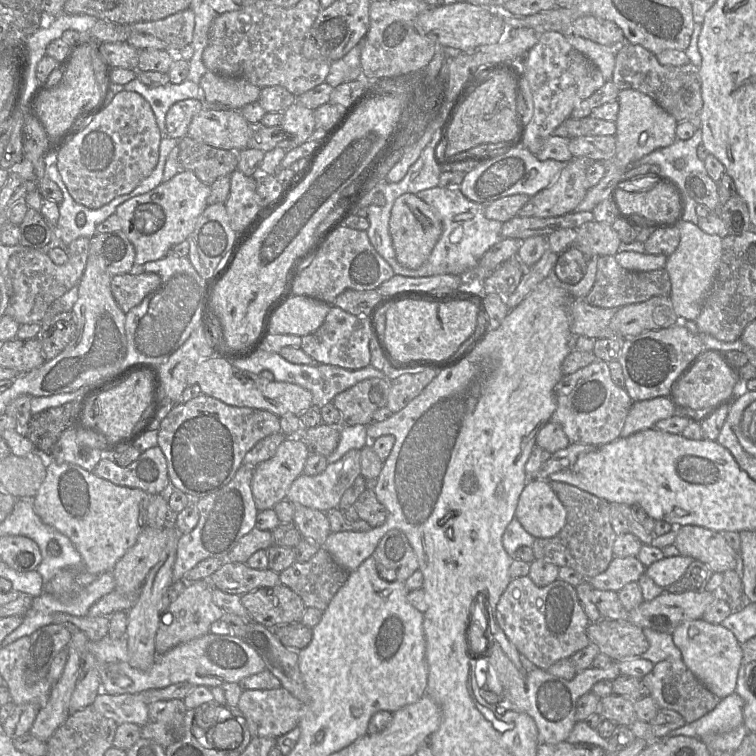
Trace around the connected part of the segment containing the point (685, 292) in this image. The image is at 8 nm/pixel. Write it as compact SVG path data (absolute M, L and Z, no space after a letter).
M683 221L679 226L680 242L677 249L667 257L665 269L670 278L671 294L674 311L679 318L695 321L713 287L716 275L722 259L722 238L718 235L705 233L692 222Z

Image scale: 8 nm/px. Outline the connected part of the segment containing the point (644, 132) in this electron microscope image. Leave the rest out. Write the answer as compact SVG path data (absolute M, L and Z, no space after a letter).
M627 89L620 90L617 98L619 104L619 112L616 119L616 153L613 159L607 163L607 170L603 178L597 185L589 188L581 203L574 209L573 212L592 212L596 205L600 202L611 199L613 192L619 185L619 180L624 178L624 173L630 169L630 164L641 159L643 156L650 154L656 149L670 146L676 140L677 121L673 116L662 109L656 102L646 94L639 91Z

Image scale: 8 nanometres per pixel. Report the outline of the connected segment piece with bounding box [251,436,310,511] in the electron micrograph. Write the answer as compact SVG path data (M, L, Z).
M286 436L276 453L253 469L251 490L258 511L273 509L275 504L286 499L291 484L303 473L309 454L308 447L302 439L298 436Z

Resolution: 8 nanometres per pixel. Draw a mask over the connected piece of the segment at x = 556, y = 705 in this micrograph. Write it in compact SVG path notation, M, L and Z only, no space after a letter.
M497 642L493 647L478 654L478 656L483 655L487 656L490 671L492 667L503 686L503 699L499 701L497 707L523 712L532 717L538 729L540 744L556 744L565 741L576 723L575 713L578 699L590 692L596 682L603 679L613 681L621 674L617 662L612 662L603 669L587 668L576 673L571 680L554 676L539 667L528 672L524 678Z

